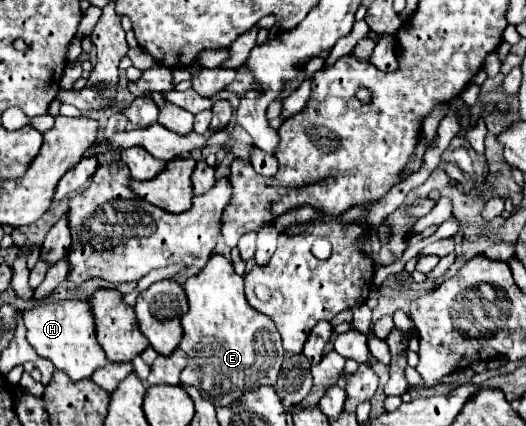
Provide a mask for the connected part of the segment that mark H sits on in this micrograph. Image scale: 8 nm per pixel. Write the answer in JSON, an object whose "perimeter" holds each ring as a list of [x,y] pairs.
{"perimeter":[[[58,301],[58,303],[36,303],[24,309],[24,323],[28,329],[28,343],[34,351],[52,361],[58,371],[64,371],[72,381],[90,377],[96,369],[106,367],[108,359],[104,349],[96,341],[96,327],[90,303],[82,301]]]}

